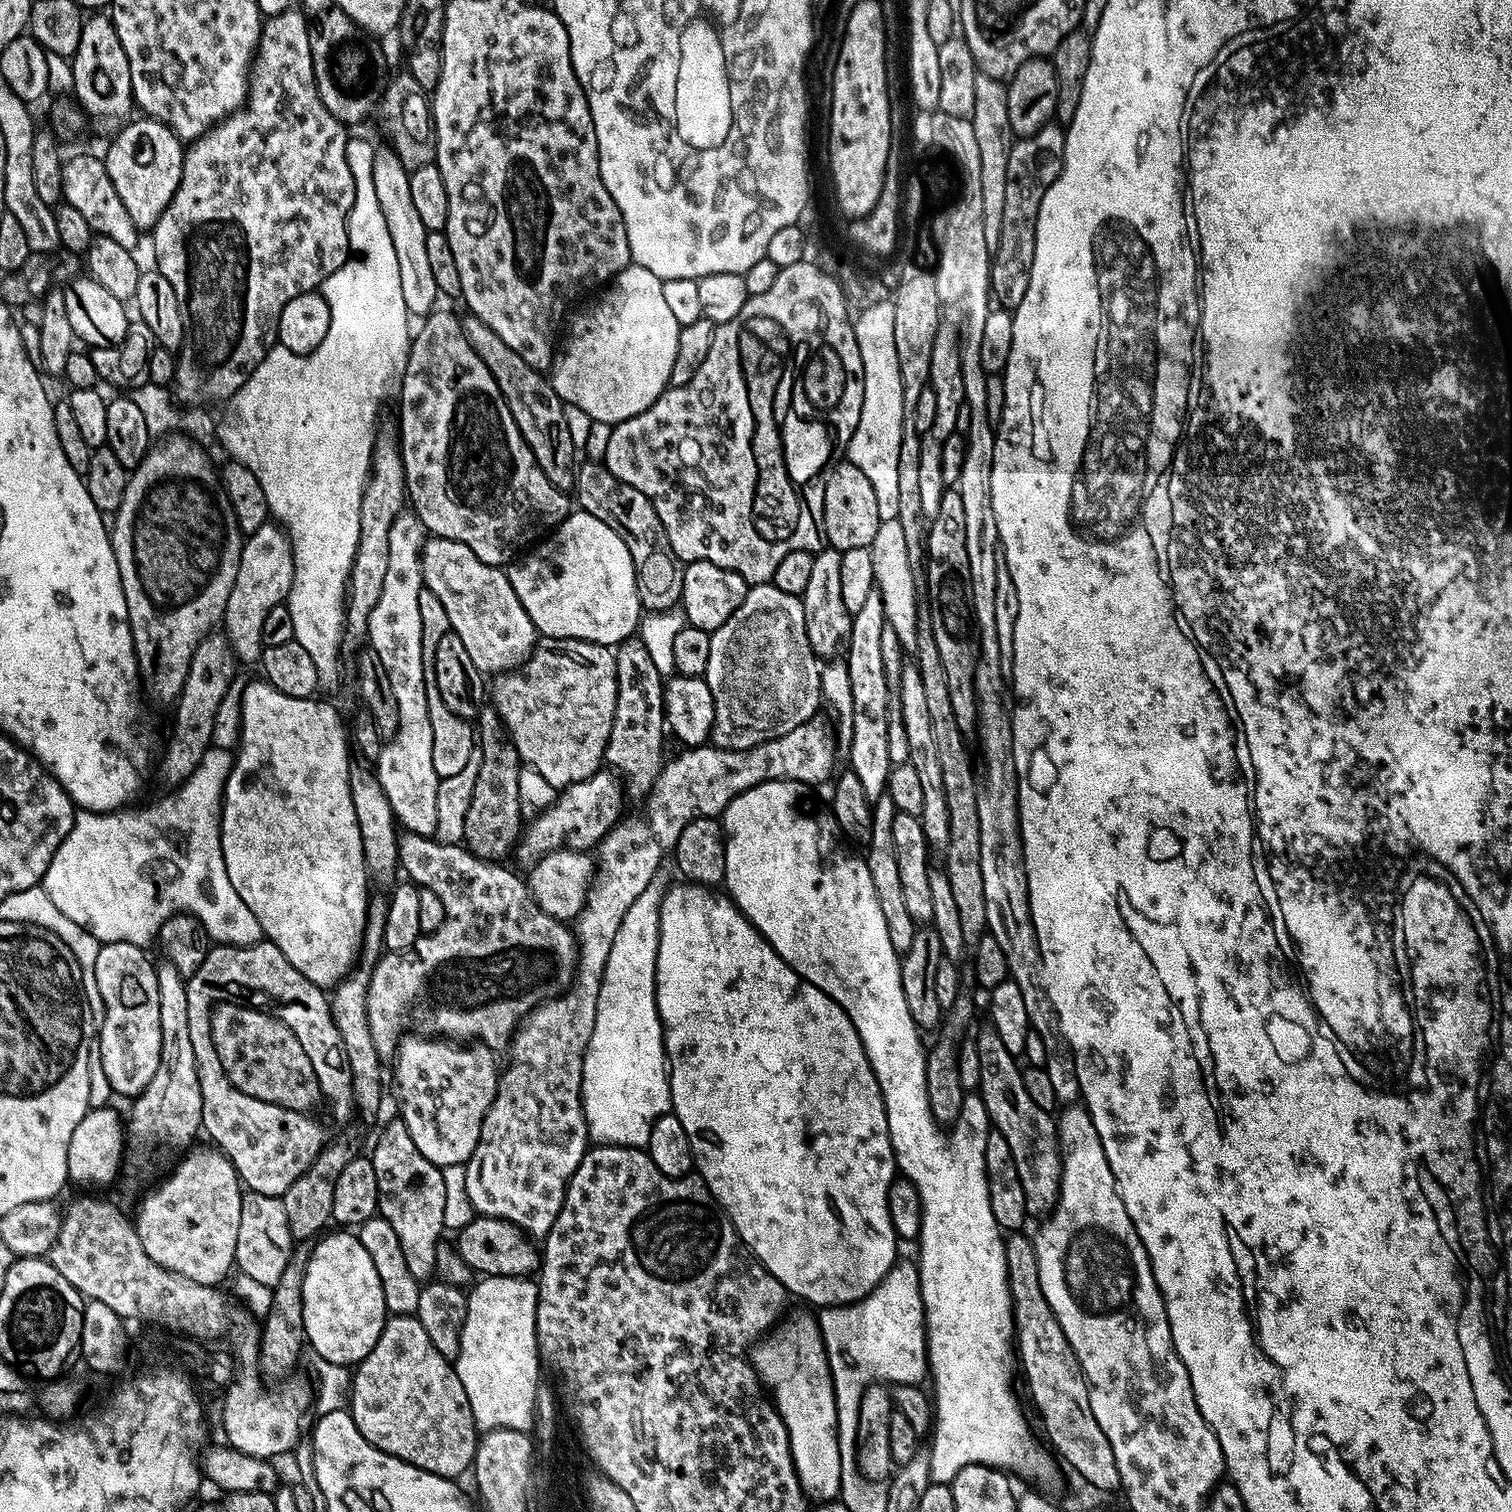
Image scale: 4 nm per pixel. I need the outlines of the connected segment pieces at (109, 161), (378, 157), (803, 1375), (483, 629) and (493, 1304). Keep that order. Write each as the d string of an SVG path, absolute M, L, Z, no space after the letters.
M151 118L129 119L128 123L111 137L108 153L103 153L104 169L118 194L126 214L137 229L148 230L166 210L180 184L180 167L184 165L182 142L162 121Z
M390 146L377 147L373 154L374 160L374 190L378 194L378 206L382 206L382 215L386 218L386 230L390 230L390 242L394 242L394 254L398 258L398 279L402 282L402 299L406 302L409 317L424 318L437 307L438 282L434 282L434 273L426 254L426 234L428 228L422 226L422 217L414 207L410 195L410 172L398 158L398 154Z
M804 1312L798 1313L797 1316L790 1316L781 1319L780 1323L767 1336L753 1343L750 1349L750 1363L756 1371L761 1385L770 1393L771 1399L776 1405L776 1413L782 1418L782 1422L786 1426L794 1470L800 1480L800 1486L804 1490L805 1497L809 1501L832 1502L840 1495L840 1479L842 1478L834 1382L831 1378L827 1352L823 1344L823 1334L820 1333L817 1317L812 1314L807 1316Z
M432 536L425 539L424 548L420 551L420 573L424 587L432 591L438 602L442 602L449 629L462 638L462 646L466 646L466 654L470 654L470 662L474 662L479 672L494 674L511 671L527 659L537 642L538 633L534 622L530 622L530 614L526 614L522 602L518 602L518 594L514 594L514 586L510 586L507 571L503 567L482 562L482 558L478 558L470 546L462 546L462 542Z
M484 1276L469 1291L466 1296L464 1306L464 1321L460 1330L460 1345L456 1350L454 1357L454 1371L456 1380L460 1383L460 1390L464 1393L464 1403L467 1411L470 1413L471 1423L475 1424L477 1429L487 1430L490 1428L505 1428L506 1430L518 1430L519 1432L528 1432L533 1427L533 1419L536 1414L536 1364L538 1368L538 1353L534 1343L534 1309L536 1307L536 1289L537 1285L531 1279L518 1276Z

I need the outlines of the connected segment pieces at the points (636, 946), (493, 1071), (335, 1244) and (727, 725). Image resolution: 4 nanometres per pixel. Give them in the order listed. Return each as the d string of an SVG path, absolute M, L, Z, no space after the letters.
M661 870L650 878L650 886L634 898L630 910L622 918L610 945L604 973L600 979L598 1004L594 1014L594 1026L588 1045L584 1047L580 1101L584 1107L584 1121L588 1127L588 1139L596 1144L617 1144L627 1148L647 1149L650 1130L660 1116L669 1115L672 1095L668 1085L668 1070L664 1055L664 1028L656 1009L656 959L660 941L660 907L662 898L670 887L667 871Z
M405 1034L397 1043L394 1059L396 1065L392 1068L392 1084L396 1087L396 1100L400 1103L398 1118L406 1126L418 1154L441 1170L452 1170L467 1164L480 1137L484 1114L492 1105L496 1093L498 1064L496 1068L497 1057L492 1049L479 1042L465 1046L443 1038Z
M348 1230L336 1231L340 1232L321 1235L315 1241L317 1244L304 1264L304 1277L300 1280L300 1324L304 1327L302 1336L307 1347L309 1344L320 1360L355 1366L378 1342L381 1328L376 1324L376 1316L382 1308L376 1305L376 1291L380 1283L359 1237L353 1233L351 1236Z
M771 582L749 587L742 606L738 606L738 610L734 610L734 614L730 614L730 618L726 618L726 622L722 622L722 626L718 626L718 630L710 633L710 662L706 662L703 677L710 686L710 694L714 698L714 726L710 737L711 743L718 748L729 748L735 752L741 752L747 748L753 748L755 744L778 738L782 734L794 730L794 726L802 726L807 720L813 719L819 713L816 711L822 708L821 667L821 661L818 659L816 651L810 646L810 638L806 634L806 610L803 599L794 594L786 594L786 590L778 590Z

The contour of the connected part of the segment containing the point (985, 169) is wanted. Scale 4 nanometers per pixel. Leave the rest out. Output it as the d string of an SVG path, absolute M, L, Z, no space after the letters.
M977 75L974 86L974 114L970 117L974 126L974 136L978 138L980 170L982 178L982 200L985 213L996 216L1005 215L1008 199L1006 182L1008 181L1008 159L1014 143L1014 133L1010 126L1010 110L1006 110L1008 90L1004 80L995 80L992 76Z

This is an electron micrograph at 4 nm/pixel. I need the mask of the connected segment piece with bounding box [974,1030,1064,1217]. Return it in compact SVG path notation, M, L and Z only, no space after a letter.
M986 1030L974 1040L978 1050L978 1063L982 1066L978 1094L982 1098L988 1119L995 1131L1006 1138L1010 1154L1014 1154L1014 1166L1018 1166L1018 1178L1022 1178L1022 1190L1026 1190L1026 1206L1033 1217L1051 1213L1060 1197L1060 1179L1064 1169L1064 1153L1060 1151L1060 1129L1052 1112L1042 1110L1034 1098L1030 1098L1024 1081L1021 1061L1002 1046L1002 1038L993 1030Z

